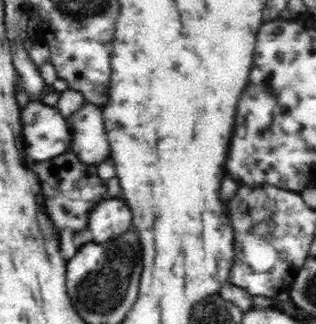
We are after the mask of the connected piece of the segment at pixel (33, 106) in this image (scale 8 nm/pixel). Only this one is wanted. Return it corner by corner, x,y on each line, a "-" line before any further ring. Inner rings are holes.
29,102
20,114
28,161
47,161
70,150
71,130
57,106

